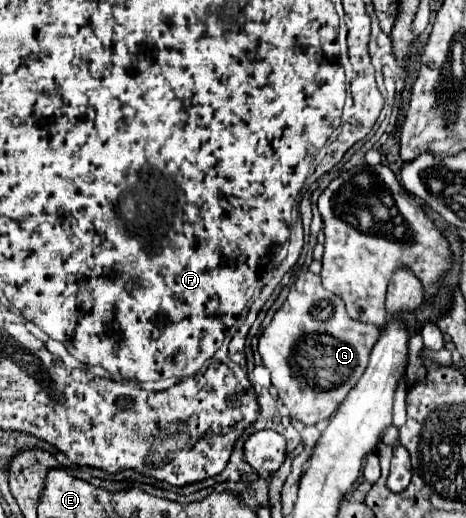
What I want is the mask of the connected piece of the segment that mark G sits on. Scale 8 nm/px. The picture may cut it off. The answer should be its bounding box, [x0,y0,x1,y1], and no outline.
[258,272,378,424]

